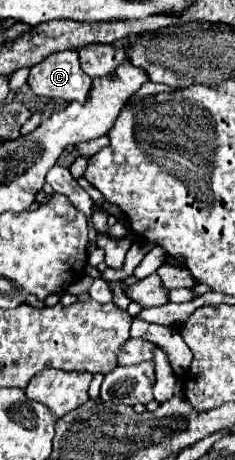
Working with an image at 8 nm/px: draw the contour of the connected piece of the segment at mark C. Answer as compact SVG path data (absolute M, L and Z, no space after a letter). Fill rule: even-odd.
M72 50L54 52L40 64L32 66L28 84L34 94L44 98L62 98L66 102L84 102L92 78L80 68L78 54Z

